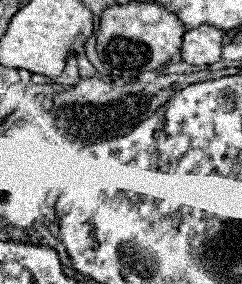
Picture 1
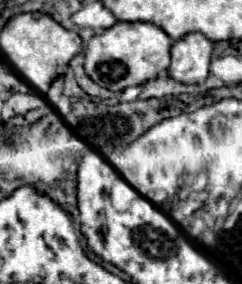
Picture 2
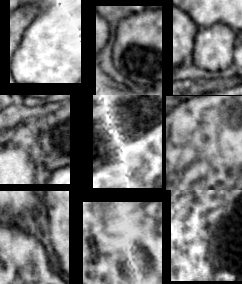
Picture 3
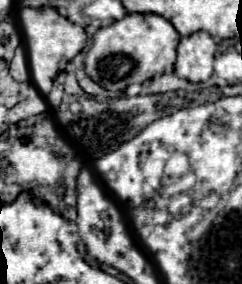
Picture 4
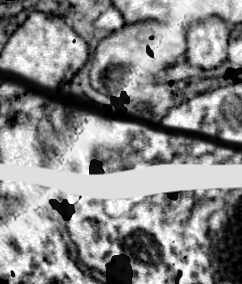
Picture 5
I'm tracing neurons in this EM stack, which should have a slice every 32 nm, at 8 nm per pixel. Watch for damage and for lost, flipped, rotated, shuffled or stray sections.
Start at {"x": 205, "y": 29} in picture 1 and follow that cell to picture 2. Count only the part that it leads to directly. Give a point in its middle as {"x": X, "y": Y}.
{"x": 191, "y": 59}

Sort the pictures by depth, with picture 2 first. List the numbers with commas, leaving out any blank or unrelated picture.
2, 4, 5, 3, 1

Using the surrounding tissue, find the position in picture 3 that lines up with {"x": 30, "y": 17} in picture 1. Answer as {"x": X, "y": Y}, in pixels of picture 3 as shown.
{"x": 45, "y": 28}

